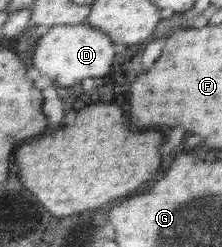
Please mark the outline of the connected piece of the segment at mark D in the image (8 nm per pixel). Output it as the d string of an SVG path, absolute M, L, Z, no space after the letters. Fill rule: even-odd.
M86 22L76 25L50 27L38 42L33 54L33 66L49 76L59 86L73 86L85 78L99 78L111 72L115 58L115 43L99 29L93 28Z

